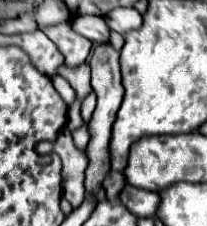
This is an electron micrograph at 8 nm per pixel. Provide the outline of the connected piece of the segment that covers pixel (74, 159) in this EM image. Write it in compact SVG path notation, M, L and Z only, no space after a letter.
M63 129L59 133L59 139L54 142L42 141L35 148L37 153L45 155L57 153L63 161L63 197L71 203L73 209L77 209L85 199L85 169L87 169L87 157L85 151L79 151L73 145L73 137L69 129Z

